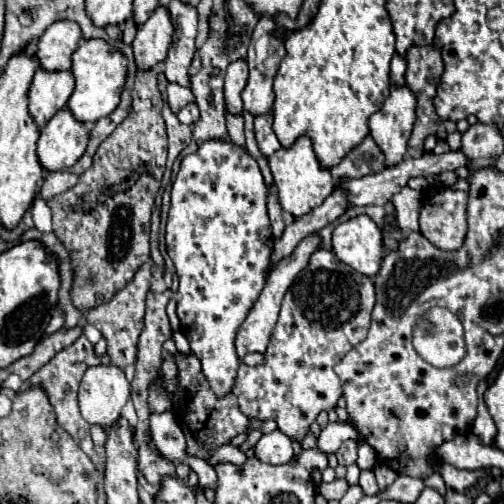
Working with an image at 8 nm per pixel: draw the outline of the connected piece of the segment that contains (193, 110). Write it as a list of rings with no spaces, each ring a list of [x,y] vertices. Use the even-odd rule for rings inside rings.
[[[190,102],[190,104],[186,104],[184,108],[178,110],[178,120],[182,124],[194,124],[198,120],[198,112],[200,112],[198,106],[194,102]]]

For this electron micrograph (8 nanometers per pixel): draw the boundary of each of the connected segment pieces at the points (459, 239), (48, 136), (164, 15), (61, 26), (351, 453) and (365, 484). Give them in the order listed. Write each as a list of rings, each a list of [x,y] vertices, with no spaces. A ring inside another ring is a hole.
[[[452,188],[436,190],[424,200],[420,230],[440,250],[458,250],[466,238],[468,194]]]
[[[60,110],[42,130],[38,138],[38,162],[48,172],[70,168],[84,154],[88,130],[74,120],[70,110]]]
[[[158,6],[148,18],[148,22],[138,28],[136,38],[132,42],[134,62],[138,70],[152,70],[166,58],[168,48],[172,44],[172,34],[174,26],[170,14],[166,8]]]
[[[70,20],[54,22],[38,40],[36,58],[42,70],[56,72],[72,66],[72,54],[80,42],[80,26]]]
[[[346,440],[346,442],[340,446],[340,450],[336,452],[338,462],[340,462],[340,464],[344,464],[344,466],[354,464],[354,462],[356,462],[356,450],[358,450],[356,442],[354,442],[354,440]]]
[[[362,470],[360,472],[360,488],[362,488],[364,496],[376,496],[376,494],[380,494],[380,488],[376,484],[374,472],[370,472],[370,470]]]

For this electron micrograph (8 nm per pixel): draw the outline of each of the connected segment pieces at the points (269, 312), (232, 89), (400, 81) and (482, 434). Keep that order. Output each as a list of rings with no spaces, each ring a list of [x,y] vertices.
[[[318,234],[306,236],[306,238],[296,246],[296,250],[294,250],[290,256],[282,258],[282,260],[276,264],[276,268],[268,274],[268,282],[266,282],[264,290],[260,292],[258,300],[254,302],[252,310],[248,312],[246,320],[242,322],[242,326],[240,326],[238,334],[236,334],[236,352],[238,352],[238,356],[244,356],[244,354],[248,354],[248,352],[264,352],[264,350],[266,350],[268,340],[270,340],[270,334],[272,334],[272,330],[274,330],[274,326],[276,326],[276,320],[278,320],[278,312],[280,312],[282,298],[284,298],[288,286],[292,284],[292,280],[296,278],[296,274],[298,274],[302,268],[308,266],[310,256],[312,256],[318,248],[320,248],[320,236],[318,236]]]
[[[236,60],[226,70],[226,84],[224,84],[224,100],[226,100],[226,112],[230,114],[242,114],[242,98],[240,92],[244,90],[248,82],[248,64],[246,60]]]
[[[396,54],[392,58],[392,82],[394,82],[394,86],[404,86],[404,72],[406,72],[406,60]]]
[[[482,382],[480,388],[478,388],[478,416],[474,420],[474,426],[472,426],[472,434],[478,436],[478,440],[486,446],[492,446],[494,444],[494,438],[496,438],[496,424],[492,420],[492,416],[488,414],[488,408],[484,404],[484,392],[486,392],[488,384]]]

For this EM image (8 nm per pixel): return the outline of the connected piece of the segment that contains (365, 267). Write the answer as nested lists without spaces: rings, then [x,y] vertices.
[[[356,216],[336,226],[332,234],[334,254],[364,276],[374,276],[382,264],[382,234],[368,216]]]

